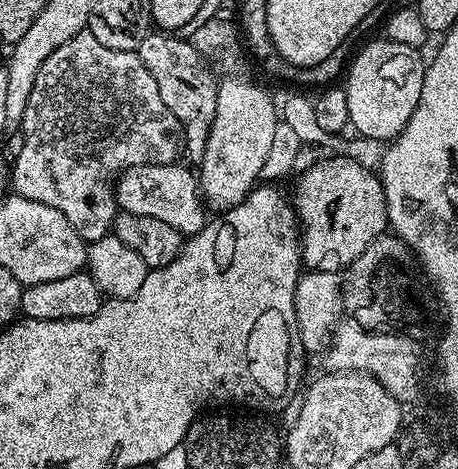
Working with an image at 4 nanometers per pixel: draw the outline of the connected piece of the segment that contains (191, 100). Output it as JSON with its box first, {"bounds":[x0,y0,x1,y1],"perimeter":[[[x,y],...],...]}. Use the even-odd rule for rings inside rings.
{"bounds":[136,31,219,163],"perimeter":[[[151,31],[136,52],[144,67],[148,67],[152,79],[156,79],[156,88],[160,90],[160,99],[164,99],[164,107],[168,107],[182,125],[185,156],[190,156],[194,163],[201,162],[212,119],[216,115],[219,78],[215,70],[203,59],[200,51],[196,51],[193,40],[166,31]]]}

